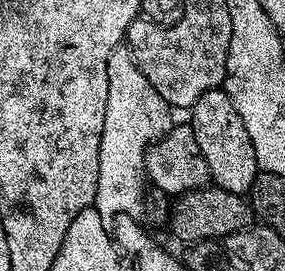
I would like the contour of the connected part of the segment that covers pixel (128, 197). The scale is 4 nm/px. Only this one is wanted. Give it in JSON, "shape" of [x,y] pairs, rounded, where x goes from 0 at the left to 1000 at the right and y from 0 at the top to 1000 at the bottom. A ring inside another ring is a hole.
{"shape":[[[418,173],[372,225],[379,277],[379,395],[365,410],[365,483],[351,513],[351,646],[337,768],[361,804],[442,793],[502,753],[512,653],[512,554],[618,458],[604,395],[519,306],[484,258],[470,199]],[[502,668],[502,683],[498,683]],[[389,797],[389,801],[386,801]]]}

